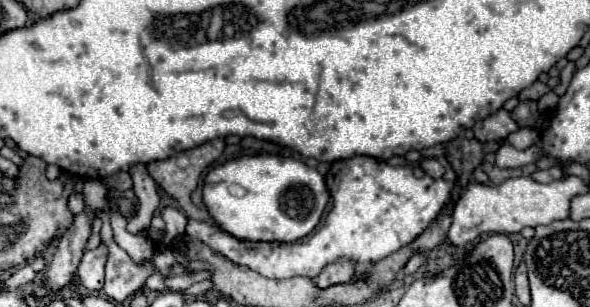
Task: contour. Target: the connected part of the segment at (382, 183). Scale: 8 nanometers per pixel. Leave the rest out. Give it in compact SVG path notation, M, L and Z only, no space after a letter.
M355 156L337 160L325 174L333 206L325 216L323 226L303 240L293 244L283 242L245 242L237 240L211 222L187 218L187 234L205 242L211 250L223 254L235 264L243 264L267 278L309 276L315 278L325 264L337 258L351 258L361 266L383 260L419 236L447 204L453 184L431 176L415 178L411 166L389 166L383 160Z

